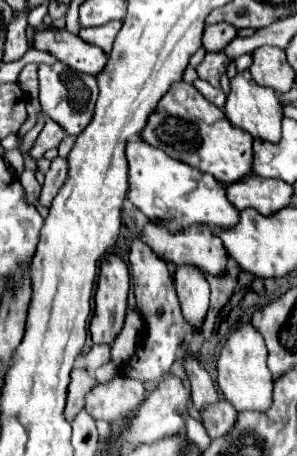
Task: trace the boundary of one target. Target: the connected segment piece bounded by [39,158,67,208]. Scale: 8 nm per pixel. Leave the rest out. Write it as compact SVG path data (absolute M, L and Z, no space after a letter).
M55 158L51 162L51 168L49 172L45 174L45 182L43 182L43 190L41 190L41 196L39 196L39 204L49 208L51 206L51 200L53 196L59 192L61 184L65 182L65 158Z

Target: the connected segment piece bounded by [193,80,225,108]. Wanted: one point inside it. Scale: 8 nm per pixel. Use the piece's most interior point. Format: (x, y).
(214, 95)

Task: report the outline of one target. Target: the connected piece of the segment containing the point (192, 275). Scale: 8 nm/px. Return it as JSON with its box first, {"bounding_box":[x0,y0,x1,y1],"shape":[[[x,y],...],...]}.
{"bounding_box":[175,266,209,332],"shape":[[[177,266],[175,290],[185,320],[193,326],[195,332],[199,332],[209,310],[209,284],[205,274],[197,272],[197,268]]]}

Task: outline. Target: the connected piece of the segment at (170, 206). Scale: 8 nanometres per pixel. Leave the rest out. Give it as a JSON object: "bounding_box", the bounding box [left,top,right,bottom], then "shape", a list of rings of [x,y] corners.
{"bounding_box":[127,140,239,232],"shape":[[[143,140],[127,144],[129,160],[129,200],[153,222],[167,226],[169,232],[181,232],[191,224],[209,224],[217,228],[233,228],[239,222],[239,210],[227,200],[225,186],[211,174],[169,158],[161,148],[153,148]]]}

